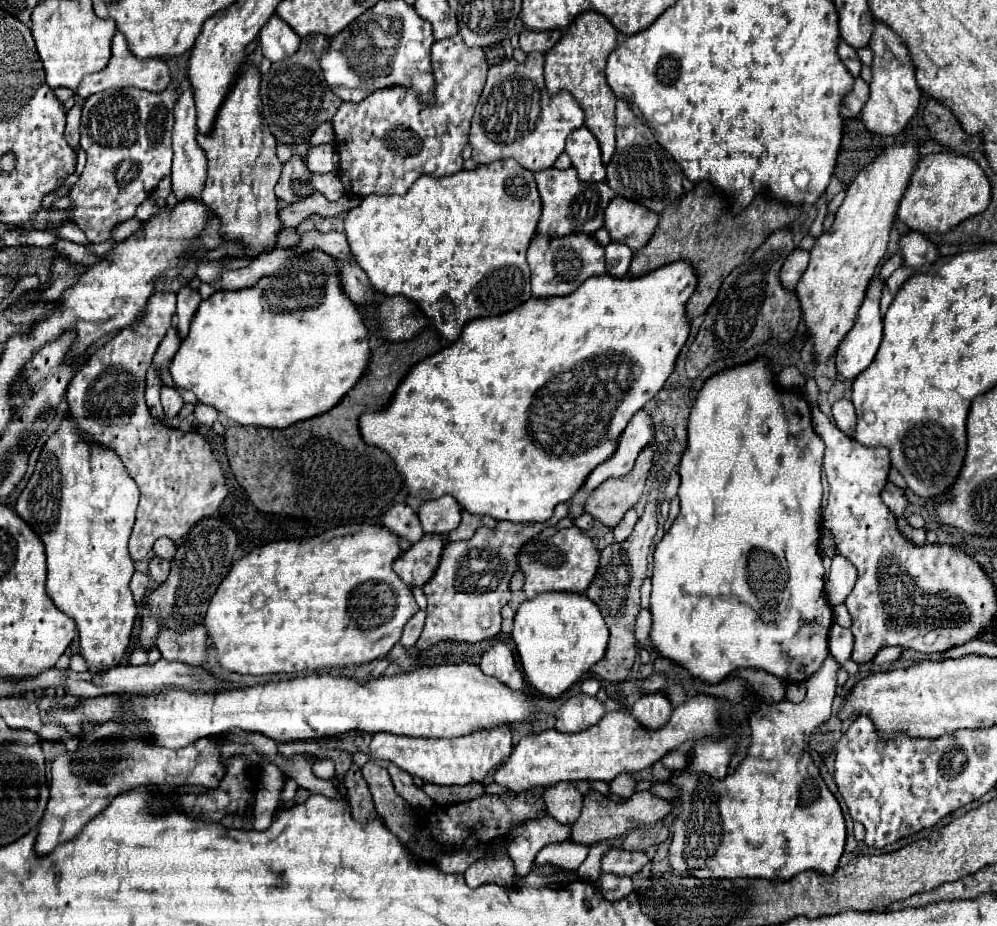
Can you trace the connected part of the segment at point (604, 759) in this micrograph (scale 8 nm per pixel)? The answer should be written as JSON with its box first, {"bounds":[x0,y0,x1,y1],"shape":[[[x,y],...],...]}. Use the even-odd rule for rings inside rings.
{"bounds":[494,696,720,792],"shape":[[[694,696],[686,700],[682,706],[674,708],[666,726],[658,730],[642,728],[630,712],[618,710],[608,712],[602,720],[588,730],[576,734],[562,734],[554,728],[544,730],[540,734],[524,736],[508,756],[508,762],[494,772],[494,782],[498,786],[508,788],[510,792],[524,792],[530,788],[546,788],[554,786],[562,780],[602,780],[610,782],[622,772],[640,772],[654,762],[658,762],[664,754],[674,750],[678,744],[688,740],[700,740],[720,728],[718,724],[718,702],[714,696]]]}

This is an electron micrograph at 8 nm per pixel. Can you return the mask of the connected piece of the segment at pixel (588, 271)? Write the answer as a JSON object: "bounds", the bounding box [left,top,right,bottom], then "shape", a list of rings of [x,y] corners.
{"bounds":[528,234,606,296],"shape":[[[534,234],[528,246],[528,264],[532,272],[532,296],[566,296],[572,294],[586,278],[606,274],[604,248],[592,234],[572,234],[568,238],[550,238]]]}

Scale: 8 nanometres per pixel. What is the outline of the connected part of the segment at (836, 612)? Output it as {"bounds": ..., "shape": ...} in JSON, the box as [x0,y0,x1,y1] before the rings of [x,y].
{"bounds":[833,603,852,628],"shape":[[[843,603],[833,607],[833,617],[834,622],[843,628],[850,628],[852,625],[851,616]]]}

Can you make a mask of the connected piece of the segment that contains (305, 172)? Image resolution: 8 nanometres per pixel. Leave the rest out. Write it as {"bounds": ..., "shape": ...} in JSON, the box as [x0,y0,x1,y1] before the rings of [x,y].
{"bounds":[276,156,316,204],"shape":[[[292,156],[282,170],[282,176],[276,184],[276,196],[288,204],[300,202],[308,196],[312,196],[316,190],[308,184],[310,180],[310,170],[304,166],[304,160],[300,156]]]}

